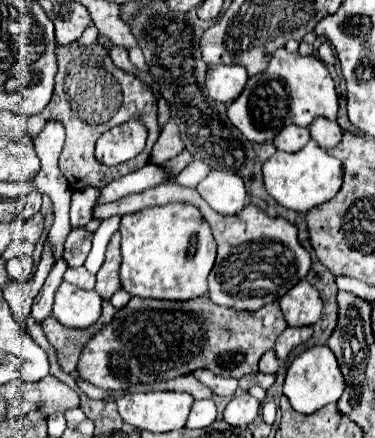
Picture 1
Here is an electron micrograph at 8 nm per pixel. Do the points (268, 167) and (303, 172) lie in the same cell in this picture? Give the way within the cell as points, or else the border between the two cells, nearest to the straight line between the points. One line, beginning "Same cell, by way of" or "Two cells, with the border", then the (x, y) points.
Same cell, by way of (285, 169)

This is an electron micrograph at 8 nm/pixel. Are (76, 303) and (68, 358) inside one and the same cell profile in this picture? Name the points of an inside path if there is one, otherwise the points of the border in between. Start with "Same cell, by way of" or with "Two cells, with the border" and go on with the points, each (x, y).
Two cells, with the border (52, 315), (61, 324), (63, 324), (63, 326), (68, 326), (69, 328), (76, 329), (90, 328), (101, 317), (102, 303), (104, 301)

